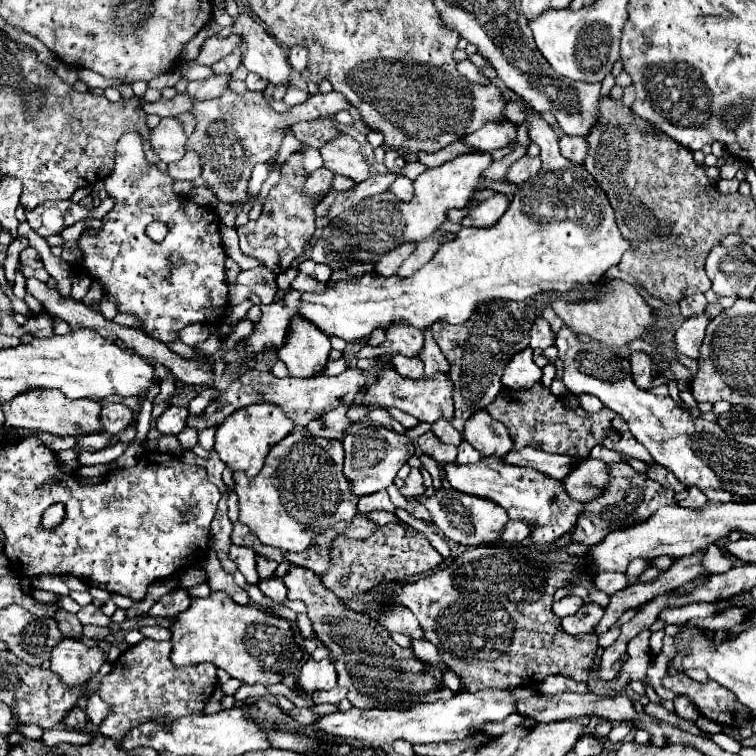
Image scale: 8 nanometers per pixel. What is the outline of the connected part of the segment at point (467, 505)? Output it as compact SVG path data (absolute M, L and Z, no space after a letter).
M442 487L442 489L434 491L432 497L422 497L420 503L430 511L432 521L444 533L444 537L454 543L460 543L460 545L476 547L476 545L482 545L488 541L496 541L496 539L500 539L500 533L508 523L508 515L494 501L488 501L484 497L470 497L456 489Z

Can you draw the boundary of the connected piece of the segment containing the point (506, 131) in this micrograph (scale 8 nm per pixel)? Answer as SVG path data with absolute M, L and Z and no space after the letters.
M492 123L484 125L484 129L478 129L476 133L470 133L462 139L468 147L478 151L494 151L500 147L508 147L516 141L516 125L512 123Z

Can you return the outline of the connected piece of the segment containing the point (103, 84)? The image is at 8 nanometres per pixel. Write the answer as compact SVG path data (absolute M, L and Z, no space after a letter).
M83 68L79 69L78 76L79 79L84 81L90 89L94 88L105 89L109 86L114 86L122 93L122 97L124 99L128 99L133 95L133 90L131 93L129 91L129 87L127 88L127 86L124 86L125 83L120 81L119 79L107 79L101 77L101 75L92 70Z

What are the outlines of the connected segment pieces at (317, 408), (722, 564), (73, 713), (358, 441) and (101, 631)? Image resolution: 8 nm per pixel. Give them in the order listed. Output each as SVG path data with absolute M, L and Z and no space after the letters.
M348 367L344 373L340 373L336 377L318 375L318 377L308 377L308 379L294 379L294 377L278 379L272 373L262 373L262 371L254 369L254 371L248 371L248 373L240 375L238 379L234 379L230 383L230 387L224 391L224 397L220 397L208 409L204 409L202 415L190 415L186 427L194 429L198 433L208 429L208 427L214 427L214 425L218 427L234 411L238 411L246 405L252 405L252 403L278 405L284 411L284 415L294 421L294 425L304 427L312 419L320 419L322 415L326 415L328 411L332 411L340 405L350 407L358 397L358 389L362 389L364 385L366 385L366 377L364 377L362 369L358 369L358 367Z
M713 543L705 552L702 566L709 573L724 573L733 567L733 564L725 558L720 548Z
M78 705L74 709L70 709L68 715L64 717L64 723L66 723L68 729L84 729L84 725L86 725L86 713L84 713L84 709L78 707Z
M352 425L344 439L344 475L352 481L352 489L356 489L356 493L360 495L370 495L376 491L386 489L388 485L394 483L394 477L398 473L398 469L408 463L408 459L414 455L414 445L406 435L400 435L388 427L380 427L380 425L370 425L370 427L362 427L362 425Z
M84 625L84 631L82 631L84 637L90 637L90 639L98 639L102 641L104 637L108 637L108 627L96 627L96 625Z

